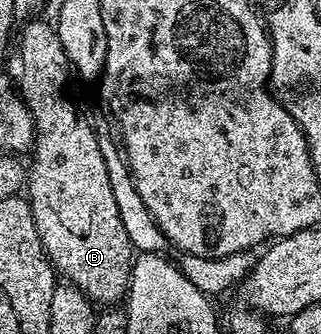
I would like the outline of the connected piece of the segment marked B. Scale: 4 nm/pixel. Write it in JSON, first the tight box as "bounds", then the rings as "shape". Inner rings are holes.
{"bounds":[18,21,134,307],"shape":[[[32,21],[20,33],[20,81],[18,79],[18,90],[20,96],[23,97],[25,104],[28,105],[29,113],[33,119],[33,127],[35,129],[35,140],[30,148],[30,156],[32,155],[32,165],[26,169],[26,196],[30,207],[34,211],[34,223],[38,227],[38,235],[42,239],[42,247],[46,251],[48,260],[52,263],[52,268],[67,284],[76,285],[88,296],[88,300],[93,303],[99,303],[101,306],[112,307],[117,303],[125,300],[128,292],[128,281],[132,278],[132,263],[134,260],[134,250],[126,230],[122,225],[122,218],[118,213],[118,206],[114,203],[113,192],[110,191],[109,176],[106,173],[106,162],[102,157],[102,151],[98,147],[98,139],[95,131],[92,129],[92,122],[88,117],[84,118],[82,114],[76,110],[74,102],[68,98],[68,89],[64,84],[70,77],[70,66],[67,59],[66,51],[59,41],[59,35],[51,24],[49,26],[44,21]]]}

